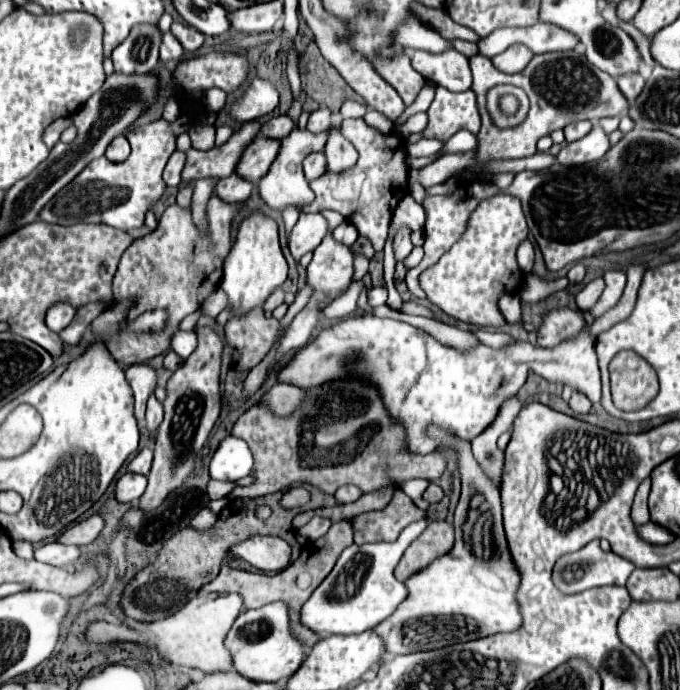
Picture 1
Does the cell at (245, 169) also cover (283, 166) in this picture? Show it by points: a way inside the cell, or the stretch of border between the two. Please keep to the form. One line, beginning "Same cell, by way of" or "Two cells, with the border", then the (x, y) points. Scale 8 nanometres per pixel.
Two cells, with the border (257, 184), (261, 181), (261, 178), (264, 178), (269, 173), (273, 162), (277, 159), (281, 151), (281, 140)

